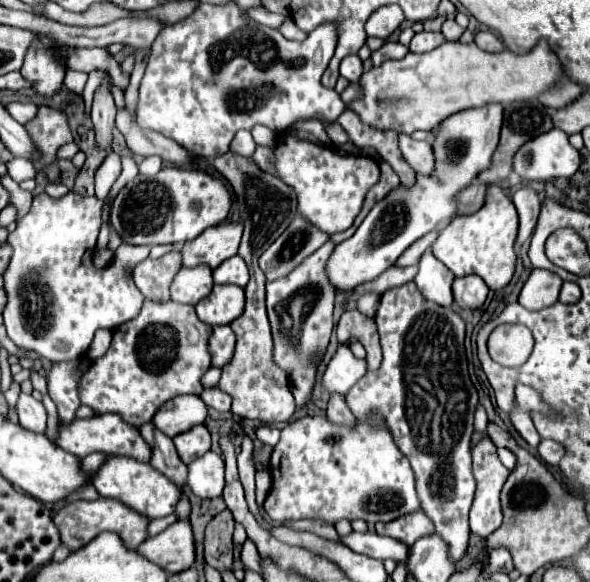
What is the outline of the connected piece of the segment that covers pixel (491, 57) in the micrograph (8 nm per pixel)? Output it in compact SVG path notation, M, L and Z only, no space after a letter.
M546 40L538 42L528 54L514 54L510 50L490 54L474 42L446 42L430 52L408 52L402 60L386 60L382 66L364 72L358 82L364 98L352 100L348 110L354 110L362 122L374 128L412 134L416 130L432 130L448 116L466 108L488 102L506 106L516 100L536 98L542 90L558 82L560 76L560 62Z

